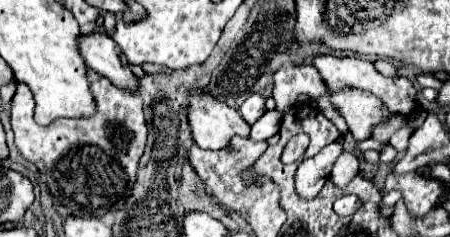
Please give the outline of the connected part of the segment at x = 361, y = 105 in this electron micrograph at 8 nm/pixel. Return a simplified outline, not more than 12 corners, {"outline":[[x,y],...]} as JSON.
{"outline":[[332,92],[330,98],[356,140],[392,118],[370,92]]}

